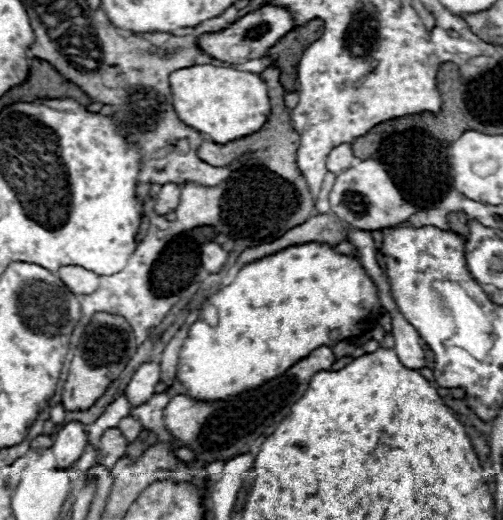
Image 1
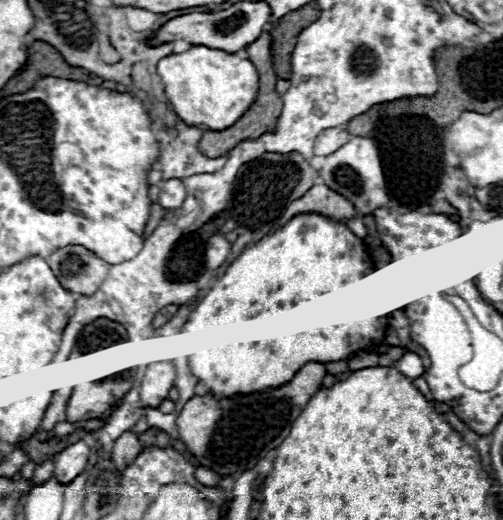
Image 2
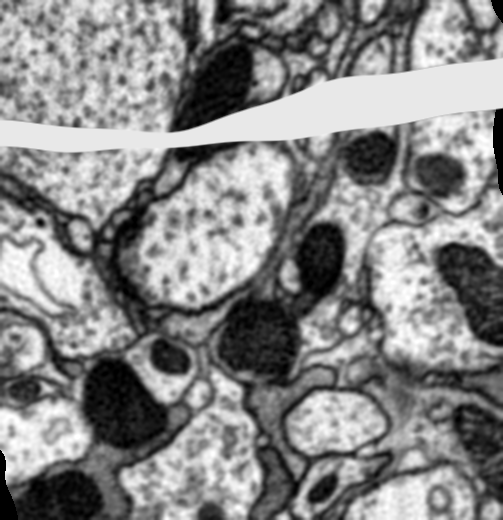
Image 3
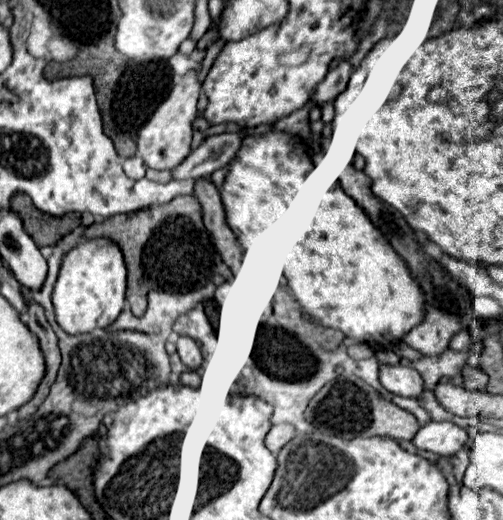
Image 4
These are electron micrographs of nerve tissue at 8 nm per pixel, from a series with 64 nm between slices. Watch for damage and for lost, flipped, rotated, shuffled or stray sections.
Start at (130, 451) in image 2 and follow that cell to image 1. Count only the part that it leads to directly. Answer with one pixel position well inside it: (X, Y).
(113, 446)

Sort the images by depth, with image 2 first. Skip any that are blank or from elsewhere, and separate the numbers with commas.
2, 3, 1, 4

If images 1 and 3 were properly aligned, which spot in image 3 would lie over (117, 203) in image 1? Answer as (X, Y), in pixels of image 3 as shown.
(398, 290)

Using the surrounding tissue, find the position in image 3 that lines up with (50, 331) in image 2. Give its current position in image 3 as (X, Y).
(422, 148)

